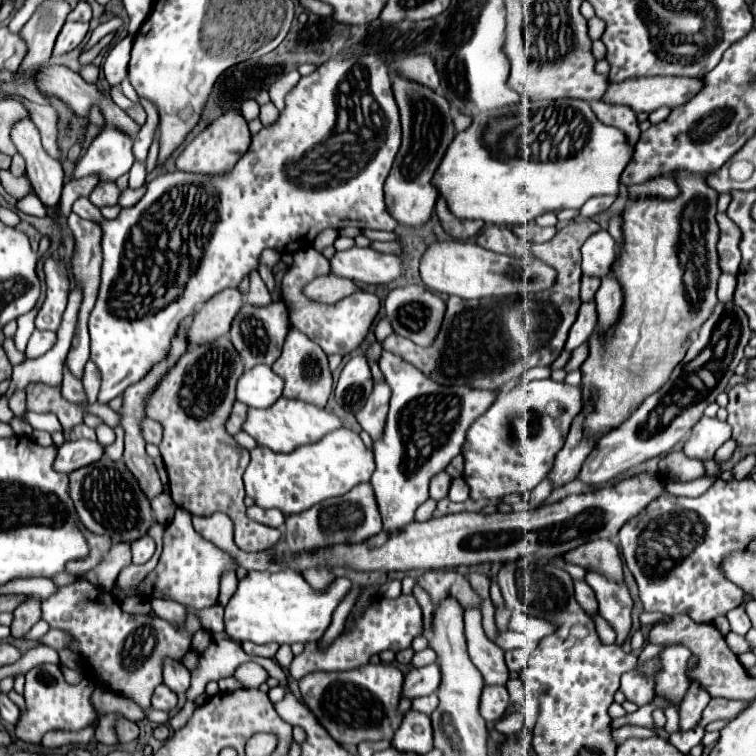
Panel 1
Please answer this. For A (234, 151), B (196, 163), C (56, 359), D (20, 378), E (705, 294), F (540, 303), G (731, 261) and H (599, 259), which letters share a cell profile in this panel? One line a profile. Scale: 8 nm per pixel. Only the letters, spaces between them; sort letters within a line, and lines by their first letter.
A B
C D
E
F
G
H

